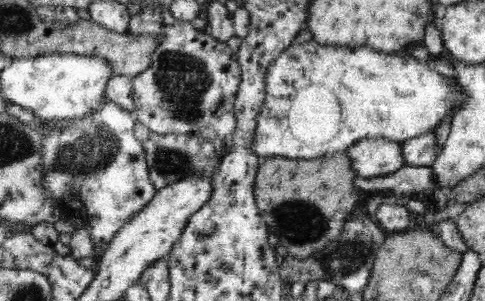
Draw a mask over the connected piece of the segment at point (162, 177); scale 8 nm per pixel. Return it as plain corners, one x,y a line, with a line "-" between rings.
138,121
134,124
135,137
142,142
146,152
149,176
155,191
164,189
168,184
176,183
189,176
213,177
221,164
216,151
217,143
194,135
168,134
158,135

